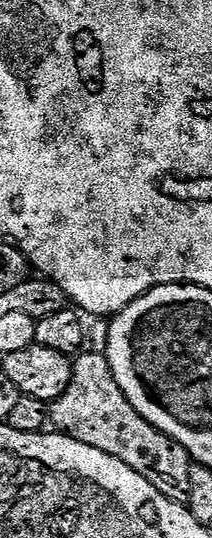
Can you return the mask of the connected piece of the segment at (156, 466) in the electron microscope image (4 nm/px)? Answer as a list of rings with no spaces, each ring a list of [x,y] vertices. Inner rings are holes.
[[[79,352],[73,362],[72,383],[68,383],[68,391],[64,391],[60,399],[49,402],[49,424],[59,433],[128,463],[132,471],[147,477],[160,495],[173,501],[189,502],[188,479],[192,458],[187,449],[165,437],[138,414],[132,403],[128,403],[112,375],[105,352]]]

